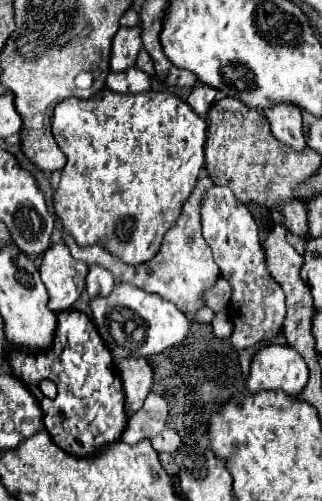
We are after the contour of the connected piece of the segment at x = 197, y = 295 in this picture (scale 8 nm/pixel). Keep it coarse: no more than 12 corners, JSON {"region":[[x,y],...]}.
{"region":[[202,177],[160,253],[128,265],[104,247],[76,261],[106,265],[114,279],[172,301],[184,315],[206,307],[218,265],[202,237]]}

